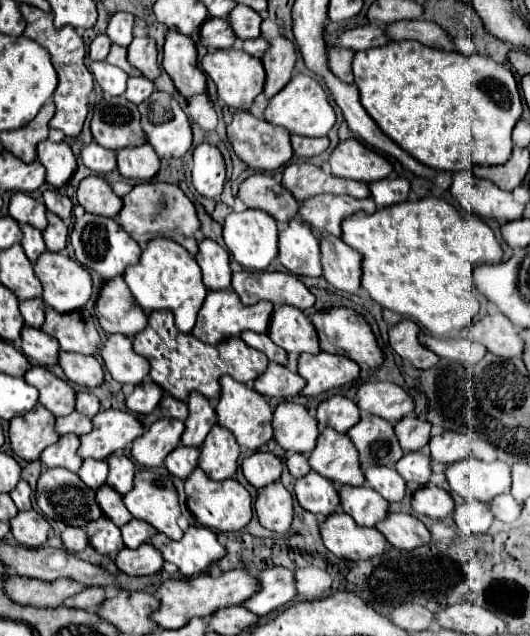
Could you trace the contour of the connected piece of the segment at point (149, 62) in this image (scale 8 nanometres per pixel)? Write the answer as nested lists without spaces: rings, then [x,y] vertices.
[[[133,38],[133,42],[127,48],[129,62],[143,72],[145,78],[157,80],[161,74],[161,68],[157,64],[157,46],[151,38]]]

